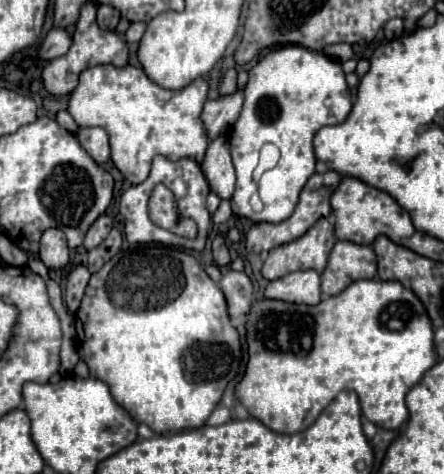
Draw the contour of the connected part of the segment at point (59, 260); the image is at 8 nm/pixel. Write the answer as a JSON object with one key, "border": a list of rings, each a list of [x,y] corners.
{"border":[[[46,229],[44,231],[44,235],[40,239],[38,257],[48,269],[62,269],[70,261],[66,237],[60,229]]]}

